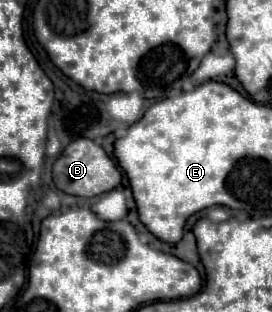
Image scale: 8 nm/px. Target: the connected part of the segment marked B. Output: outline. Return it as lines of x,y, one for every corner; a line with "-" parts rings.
86,137
72,141
62,151
62,155
56,159
56,163
52,167
52,177
54,177
54,183
56,183
58,189
62,189
70,195
78,195
78,197
96,197
104,191
112,191
122,181
120,169
106,155
102,145
98,145
98,143
94,143
92,139
86,139

